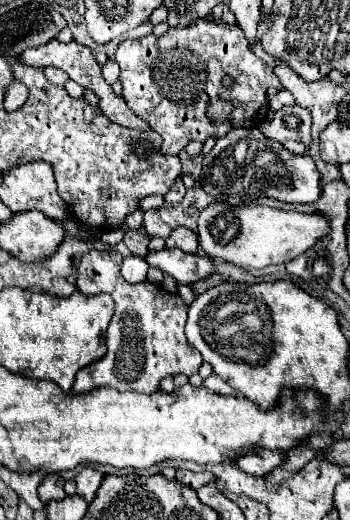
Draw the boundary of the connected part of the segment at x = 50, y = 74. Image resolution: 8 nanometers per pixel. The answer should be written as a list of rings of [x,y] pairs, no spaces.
[[[52,66],[44,68],[43,72],[50,82],[57,85],[64,86],[64,84],[69,80],[69,76],[63,70]]]

